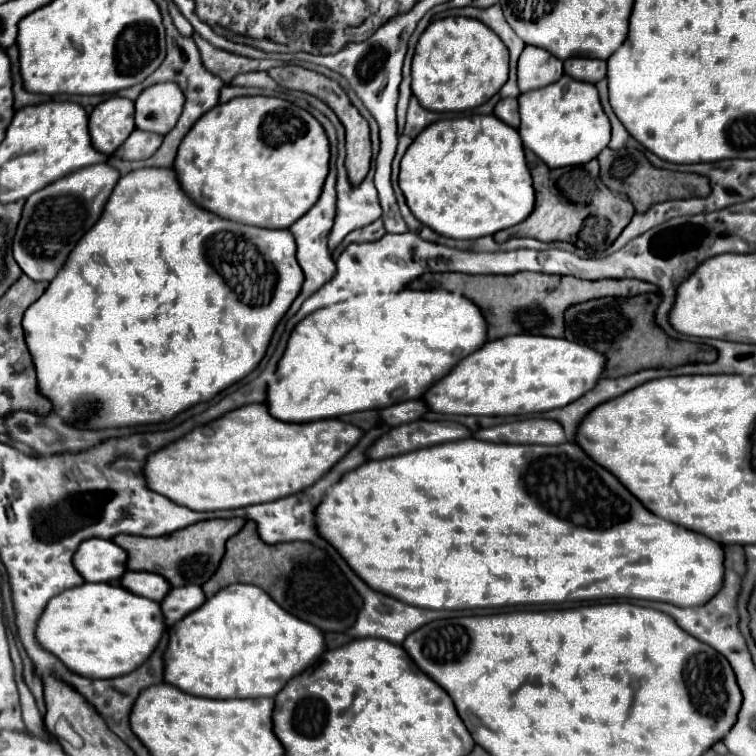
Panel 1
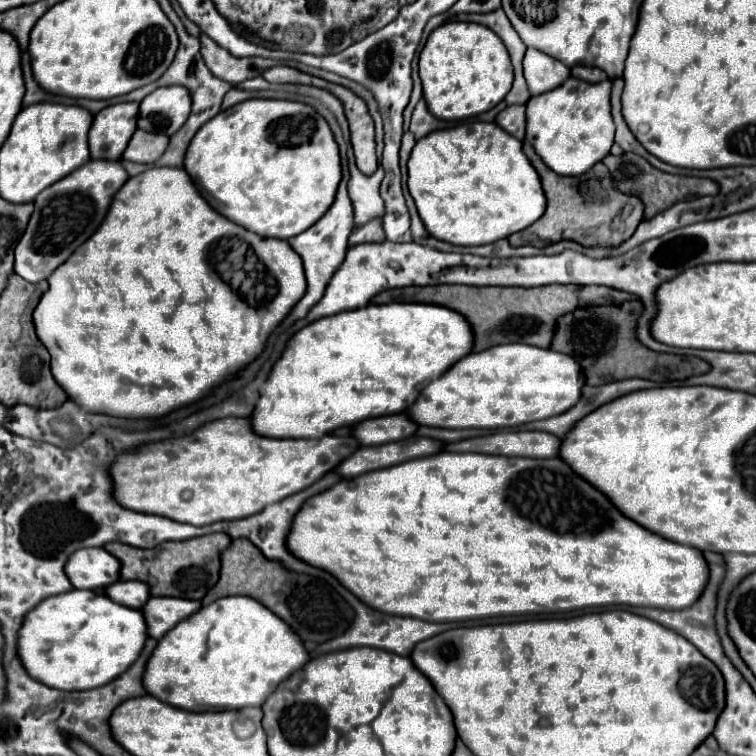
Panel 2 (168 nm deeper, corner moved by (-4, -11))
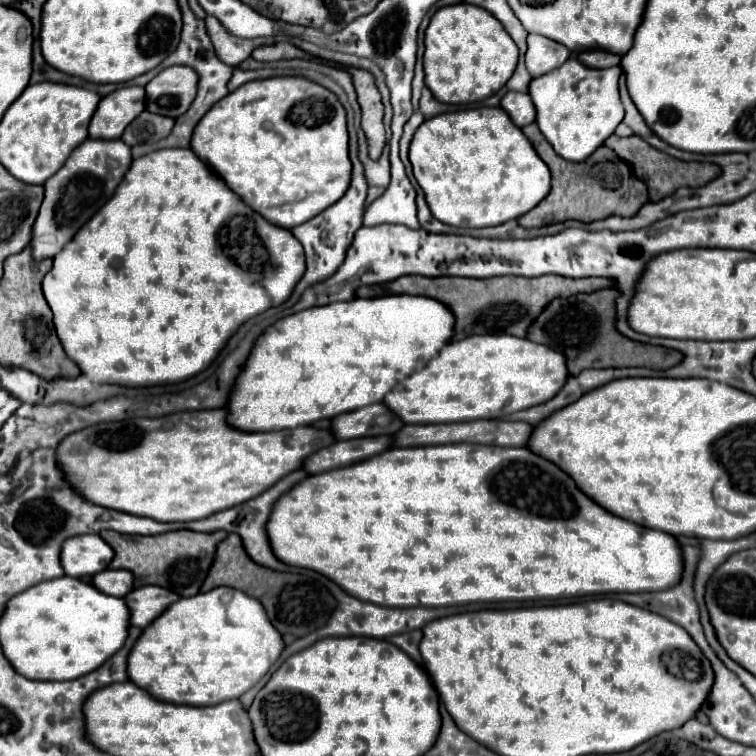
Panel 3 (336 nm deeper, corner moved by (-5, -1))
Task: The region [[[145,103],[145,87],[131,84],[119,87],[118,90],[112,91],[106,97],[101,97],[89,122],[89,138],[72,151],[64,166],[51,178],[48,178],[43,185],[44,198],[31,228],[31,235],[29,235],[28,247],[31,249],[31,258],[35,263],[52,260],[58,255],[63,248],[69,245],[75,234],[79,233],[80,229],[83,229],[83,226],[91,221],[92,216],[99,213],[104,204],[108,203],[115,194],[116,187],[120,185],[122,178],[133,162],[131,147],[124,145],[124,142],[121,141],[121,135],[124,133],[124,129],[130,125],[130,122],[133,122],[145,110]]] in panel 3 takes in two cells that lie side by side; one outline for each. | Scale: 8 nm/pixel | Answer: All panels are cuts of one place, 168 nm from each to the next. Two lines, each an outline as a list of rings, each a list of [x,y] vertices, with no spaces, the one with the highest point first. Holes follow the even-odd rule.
[[[126,84],[101,97],[89,122],[89,138],[121,139],[124,129],[145,110],[145,87]]]
[[[88,138],[75,148],[64,166],[43,185],[44,198],[29,235],[29,249],[35,263],[52,260],[103,209],[133,162],[131,147],[121,139]]]

